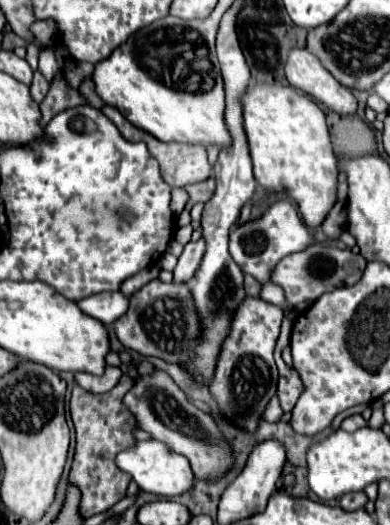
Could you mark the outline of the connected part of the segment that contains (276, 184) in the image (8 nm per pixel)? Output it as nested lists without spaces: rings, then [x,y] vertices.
[[[282,83],[272,85],[250,85],[242,95],[242,119],[244,119],[244,133],[248,137],[250,157],[254,165],[256,181],[266,187],[268,191],[284,191],[290,199],[294,199],[300,207],[300,215],[304,217],[308,227],[318,227],[328,211],[334,205],[336,197],[336,157],[332,151],[328,127],[322,109],[304,93],[296,91],[294,87],[286,87]]]

